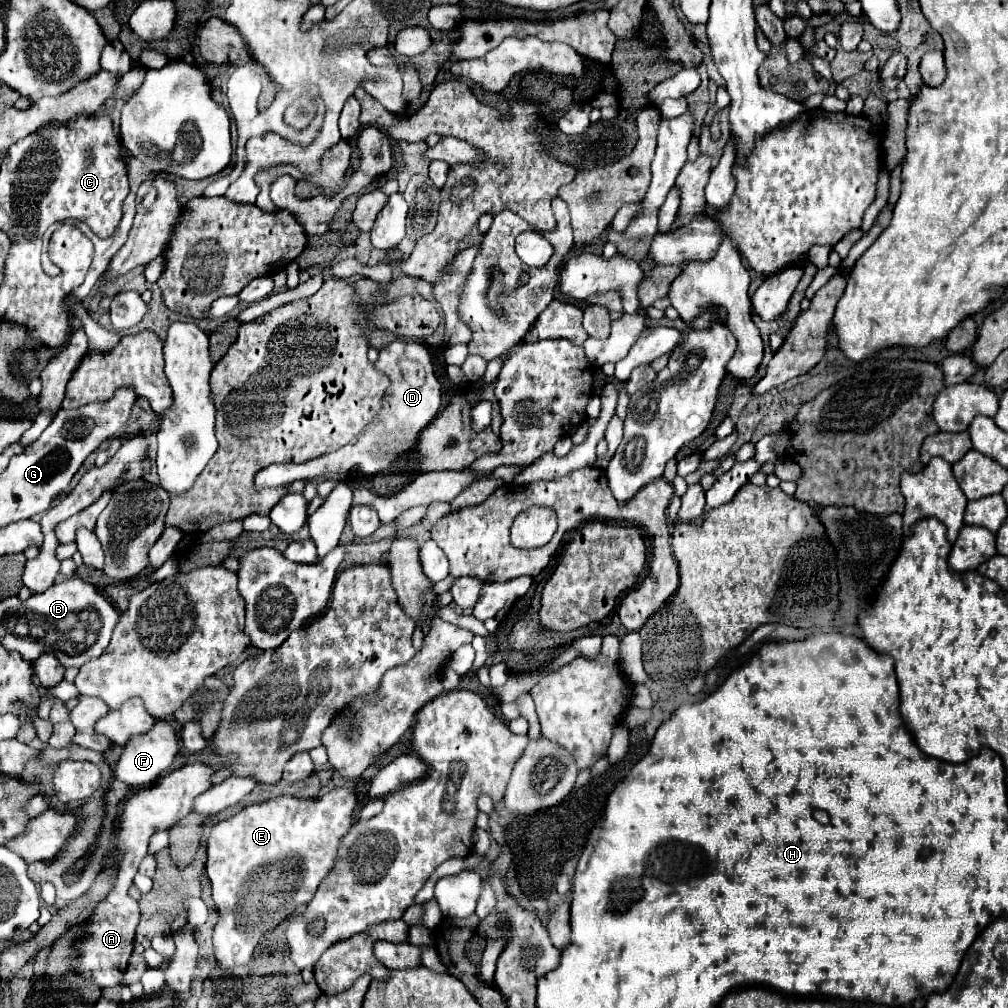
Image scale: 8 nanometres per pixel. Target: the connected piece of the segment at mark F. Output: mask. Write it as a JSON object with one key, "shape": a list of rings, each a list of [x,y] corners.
{"shape":[[[159,720],[153,726],[153,730],[149,730],[147,734],[139,734],[139,736],[135,736],[127,742],[127,746],[125,746],[121,758],[115,766],[115,778],[119,778],[121,782],[125,782],[129,786],[153,784],[171,766],[177,752],[179,752],[179,736],[173,728],[173,724],[165,722],[165,720]]]}

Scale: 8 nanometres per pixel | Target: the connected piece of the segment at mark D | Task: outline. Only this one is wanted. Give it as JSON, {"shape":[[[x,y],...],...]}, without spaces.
{"shape":[[[395,340],[379,352],[379,360],[375,362],[375,366],[379,370],[383,370],[391,380],[391,386],[383,398],[383,410],[379,412],[379,416],[371,424],[367,424],[365,430],[357,438],[353,438],[347,446],[343,446],[335,452],[323,454],[305,464],[267,466],[265,470],[261,470],[255,476],[257,488],[283,486],[283,484],[291,484],[293,480],[315,478],[315,476],[323,476],[327,472],[345,474],[353,468],[359,468],[359,472],[365,478],[373,478],[377,474],[383,474],[391,466],[391,462],[395,462],[397,458],[401,458],[403,454],[411,452],[417,446],[417,438],[419,438],[421,430],[425,430],[425,426],[429,426],[429,422],[437,416],[437,412],[441,408],[441,398],[443,398],[443,384],[439,382],[439,378],[435,374],[433,354],[423,344]]]}

